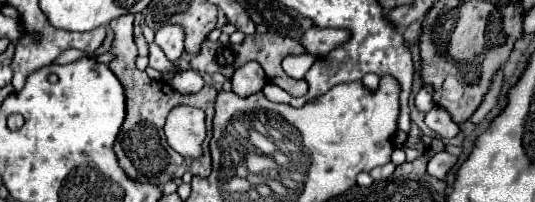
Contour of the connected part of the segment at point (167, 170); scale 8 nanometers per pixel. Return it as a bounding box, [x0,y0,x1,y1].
[110,16,218,184]

